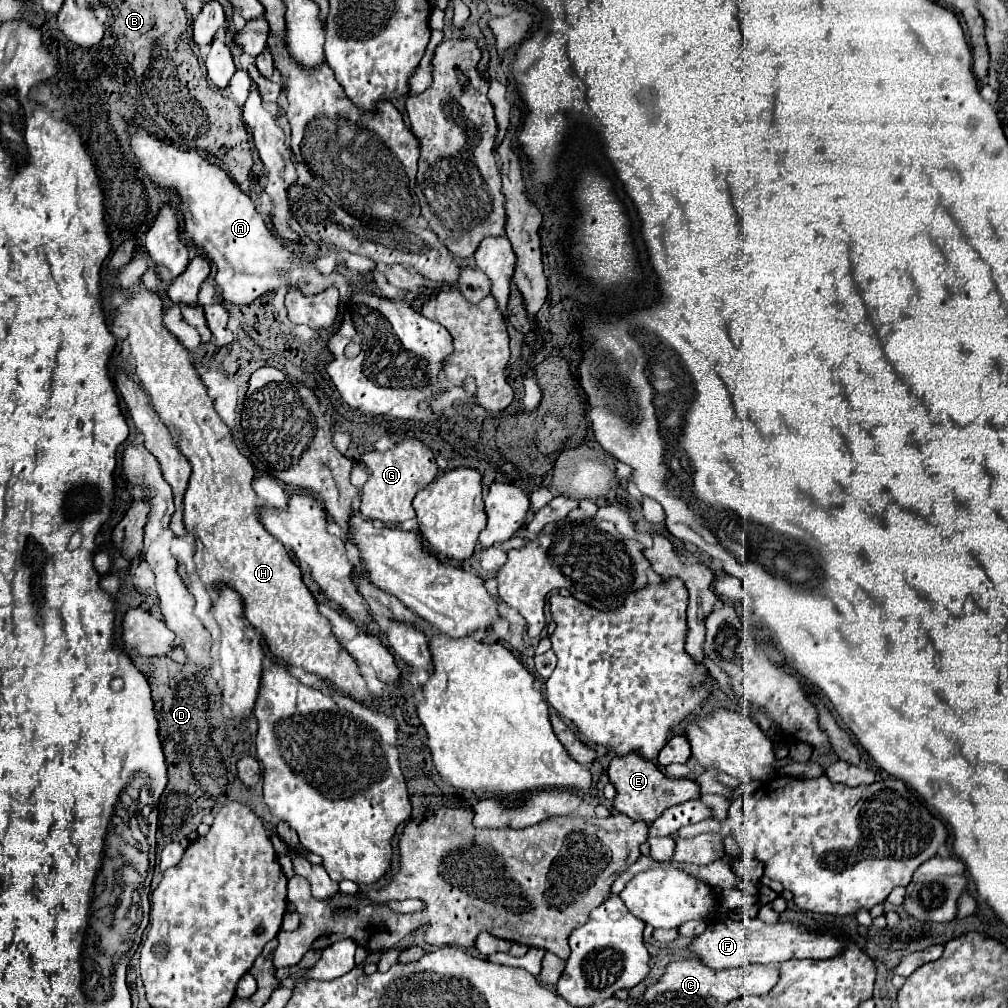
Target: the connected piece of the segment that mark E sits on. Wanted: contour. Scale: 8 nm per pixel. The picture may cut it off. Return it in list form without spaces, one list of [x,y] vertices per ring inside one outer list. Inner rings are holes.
[[[640,755],[614,757],[608,767],[608,777],[610,777],[610,783],[618,789],[618,795],[614,799],[614,807],[634,821],[652,823],[668,807],[674,807],[674,805],[680,805],[680,803],[700,797],[700,785],[696,781],[692,781],[688,777],[682,777],[682,779],[666,777],[652,761],[642,759]]]

